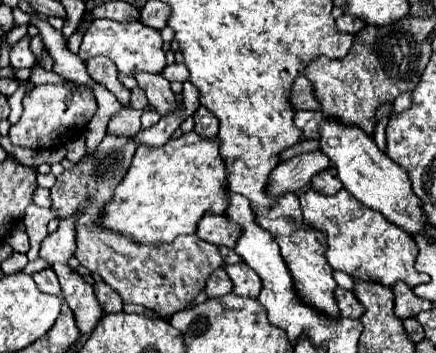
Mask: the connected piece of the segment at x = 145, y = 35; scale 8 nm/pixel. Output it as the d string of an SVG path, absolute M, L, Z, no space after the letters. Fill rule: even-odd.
M96 19L92 27L84 35L84 43L80 45L78 51L82 61L88 61L90 57L104 55L112 59L118 67L120 73L126 73L134 77L134 73L148 71L148 73L160 73L166 67L166 55L162 51L162 39L160 33L152 27L142 25L140 21L136 23L118 23L112 19Z

